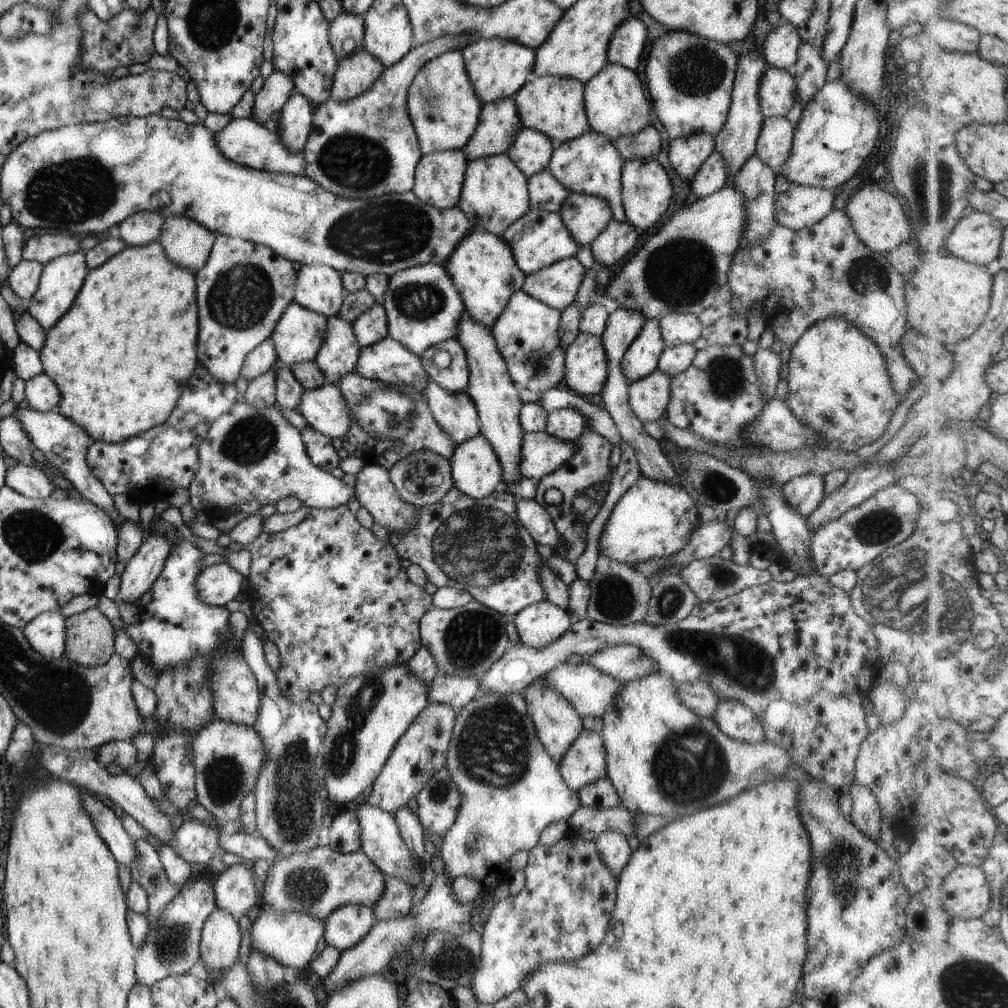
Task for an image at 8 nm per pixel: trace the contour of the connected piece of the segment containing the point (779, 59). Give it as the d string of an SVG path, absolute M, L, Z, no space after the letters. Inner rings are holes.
M782 21L776 28L765 31L762 58L767 66L791 69L799 43L798 27Z

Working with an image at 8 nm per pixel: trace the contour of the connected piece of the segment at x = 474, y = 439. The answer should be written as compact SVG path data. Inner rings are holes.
M477 433L454 446L448 458L453 487L480 499L502 486L502 468L493 447Z

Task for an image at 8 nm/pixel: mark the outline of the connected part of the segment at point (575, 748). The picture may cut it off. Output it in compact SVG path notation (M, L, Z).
M582 729L558 762L563 782L576 791L606 774L605 751L600 735Z

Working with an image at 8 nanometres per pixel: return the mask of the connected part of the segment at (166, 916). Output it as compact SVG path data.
M205 880L187 881L163 906L157 920L148 926L143 944L134 954L137 983L150 987L169 975L186 973L200 955L200 932L208 914L216 907L214 890Z

